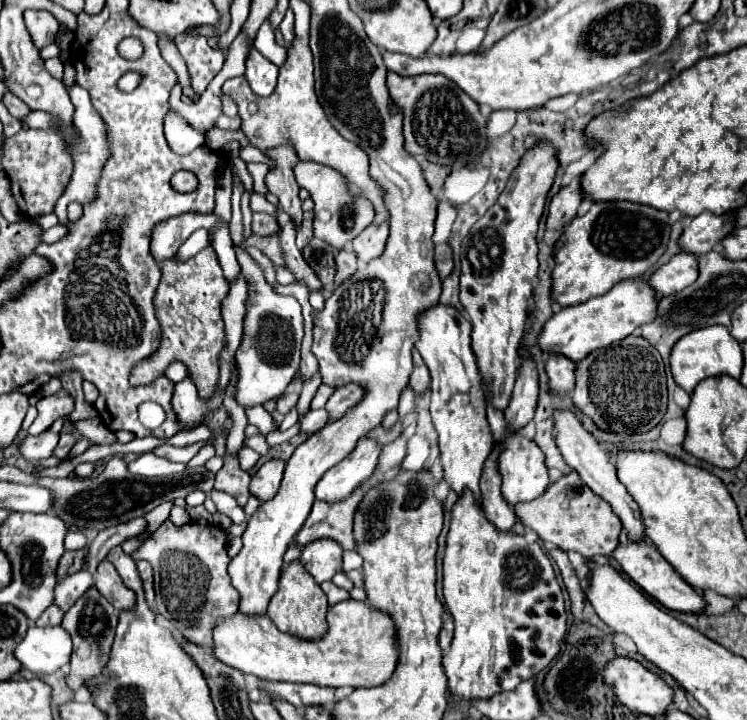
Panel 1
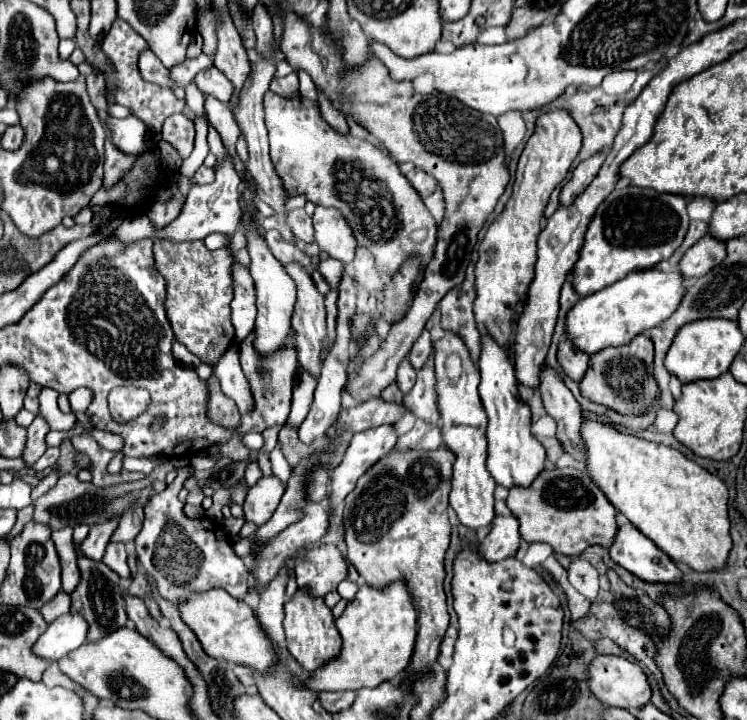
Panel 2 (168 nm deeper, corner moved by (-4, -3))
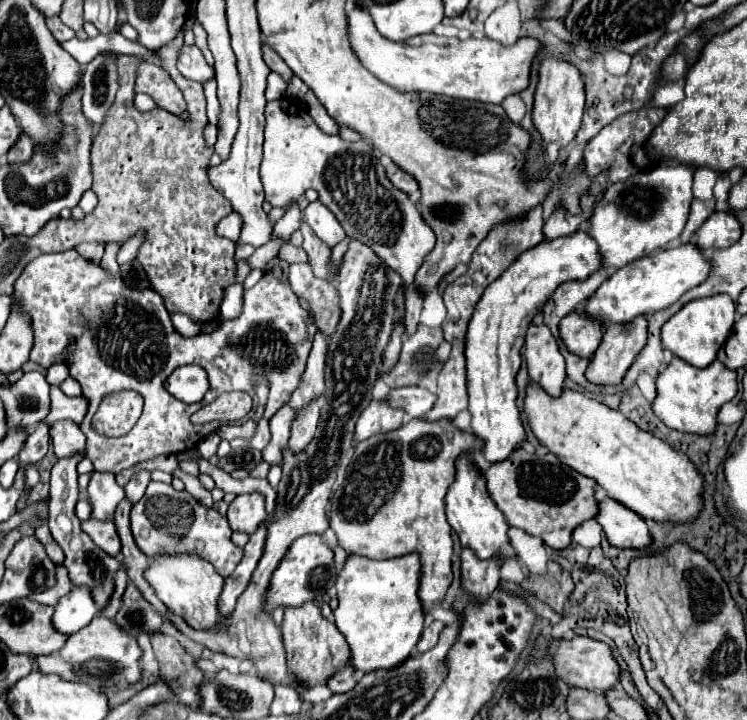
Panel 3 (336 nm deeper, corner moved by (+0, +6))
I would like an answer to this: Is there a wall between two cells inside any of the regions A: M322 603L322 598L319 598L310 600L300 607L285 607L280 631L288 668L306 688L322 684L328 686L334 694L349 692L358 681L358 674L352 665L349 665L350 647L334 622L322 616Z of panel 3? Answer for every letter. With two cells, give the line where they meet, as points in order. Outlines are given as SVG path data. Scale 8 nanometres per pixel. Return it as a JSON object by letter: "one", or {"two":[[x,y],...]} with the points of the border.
{"A":{"two":[[348,665],[346,664],[339,668],[326,681],[326,684]]}}

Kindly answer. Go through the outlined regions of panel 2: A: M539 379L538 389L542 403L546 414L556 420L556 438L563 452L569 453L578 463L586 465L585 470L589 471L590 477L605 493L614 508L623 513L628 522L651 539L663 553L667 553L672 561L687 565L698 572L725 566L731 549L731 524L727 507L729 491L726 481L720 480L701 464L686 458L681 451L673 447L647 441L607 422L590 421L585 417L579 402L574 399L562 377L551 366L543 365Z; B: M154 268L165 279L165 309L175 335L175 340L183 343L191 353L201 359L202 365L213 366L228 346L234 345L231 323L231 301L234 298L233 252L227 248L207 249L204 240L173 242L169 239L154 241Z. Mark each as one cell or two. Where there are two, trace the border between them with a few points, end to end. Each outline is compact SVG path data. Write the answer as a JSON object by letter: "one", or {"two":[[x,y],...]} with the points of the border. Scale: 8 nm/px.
{"A":{"two":[[584,415],[579,433],[584,446],[585,463]]},"B":"one"}

